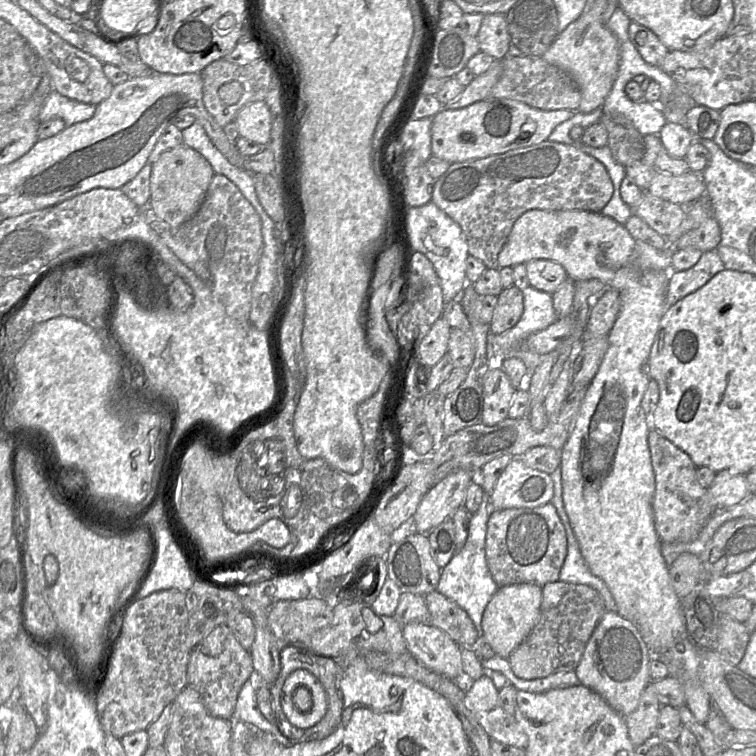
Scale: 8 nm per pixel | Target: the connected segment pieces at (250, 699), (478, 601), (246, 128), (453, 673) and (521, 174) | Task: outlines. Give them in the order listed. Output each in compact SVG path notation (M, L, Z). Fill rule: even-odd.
M253 671L239 692L233 719L242 721L249 726L255 726L258 730L267 731L282 745L291 746L293 743L282 735L276 724L269 722L258 709L256 692L263 685L266 684L261 676Z
M484 491L484 497L478 510L473 515L470 515L466 543L461 550L456 551L450 562L442 568L436 588L439 593L465 610L472 619L478 635L475 645L480 645L483 641L486 641L482 629L482 617L486 606L499 588L490 573L486 560L487 525L489 516L492 513L489 500L490 493L485 493Z
M265 101L246 105L238 112L234 121L240 137L260 145L266 145L269 142L272 117Z
M409 623L403 626L403 636L408 651L426 668L441 674L467 692L467 686L475 681L465 674L461 649L449 635L430 624Z
M545 140L502 154L451 164L435 181L431 201L459 224L467 240L469 255L482 261L489 269L499 269L498 254L514 223L523 213L532 209L600 213L610 201L613 191L613 183L601 162L573 145Z

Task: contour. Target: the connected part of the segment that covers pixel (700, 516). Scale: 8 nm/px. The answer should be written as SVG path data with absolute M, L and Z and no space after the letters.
M650 429L648 443L655 474L653 513L661 542L691 542L706 526L715 509L707 488L697 478L697 466L691 457L665 438L657 429Z

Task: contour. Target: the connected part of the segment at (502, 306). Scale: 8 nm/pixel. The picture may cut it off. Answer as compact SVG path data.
M517 286L503 289L498 295L497 306L490 323L490 331L502 334L513 328L524 312L523 293Z

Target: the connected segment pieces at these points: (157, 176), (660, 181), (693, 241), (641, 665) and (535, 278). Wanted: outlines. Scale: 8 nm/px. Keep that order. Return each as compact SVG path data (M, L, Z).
M184 144L162 153L152 164L150 212L171 225L190 220L200 209L213 176L210 163L199 152Z
M656 171L646 193L683 205L705 195L706 185L702 174L693 171L680 176Z
M714 216L709 217L698 228L685 233L674 245L675 250L697 248L703 253L717 249L721 242L721 228Z
M606 610L586 645L575 673L580 685L599 694L615 711L626 717L637 708L641 694L652 681L649 674L652 657L637 628L617 612Z
M534 259L525 265L530 286L539 291L553 294L569 279L564 267L551 260Z

